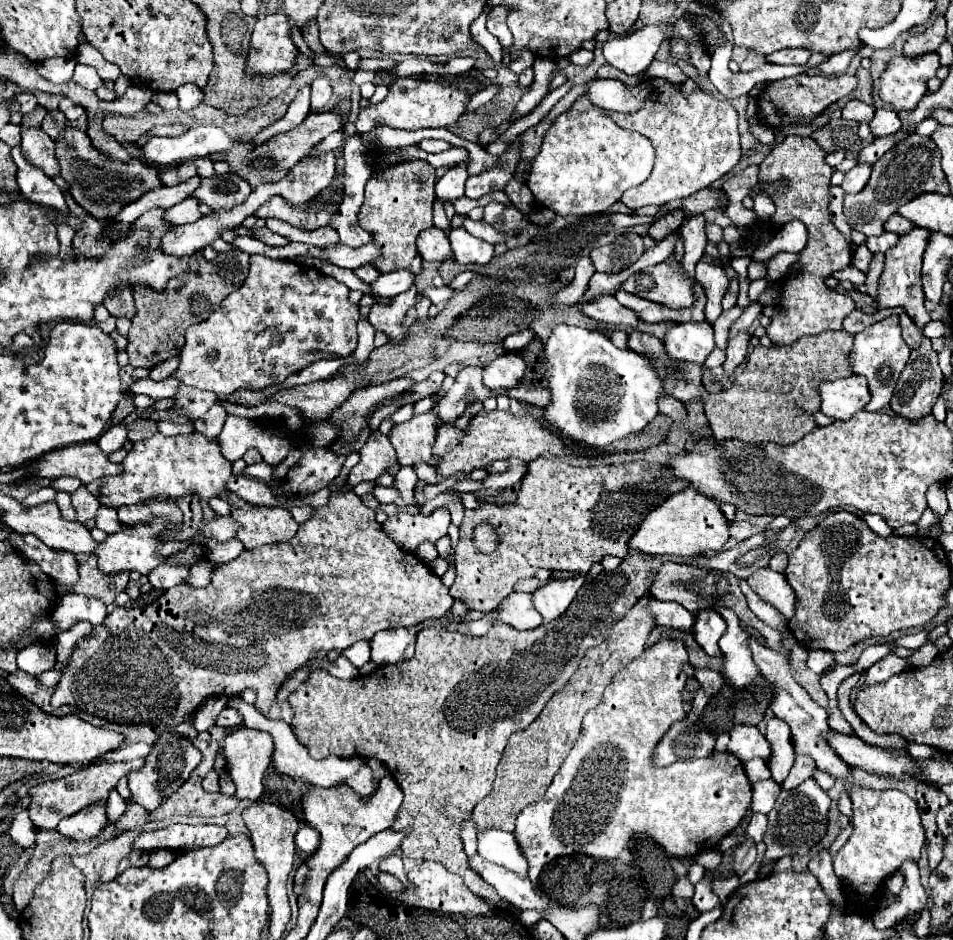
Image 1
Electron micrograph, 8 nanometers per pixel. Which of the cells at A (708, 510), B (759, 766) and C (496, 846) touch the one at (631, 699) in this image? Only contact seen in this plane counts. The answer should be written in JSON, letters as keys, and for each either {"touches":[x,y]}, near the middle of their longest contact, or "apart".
{"A":"apart","B":{"touches":[745,773]},"C":{"touches":[521,853]}}

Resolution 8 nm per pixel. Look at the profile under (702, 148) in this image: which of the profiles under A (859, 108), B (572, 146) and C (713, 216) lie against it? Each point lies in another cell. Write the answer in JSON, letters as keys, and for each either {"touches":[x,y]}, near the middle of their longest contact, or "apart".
{"A":"apart","B":{"touches":[647,139]},"C":"apart"}

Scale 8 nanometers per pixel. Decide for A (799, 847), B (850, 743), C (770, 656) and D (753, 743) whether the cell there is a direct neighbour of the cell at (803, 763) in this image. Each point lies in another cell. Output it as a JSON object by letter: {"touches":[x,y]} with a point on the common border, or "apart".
{"A":{"touches":[797,785]},"B":"apart","C":{"touches":[809,757]},"D":"apart"}

